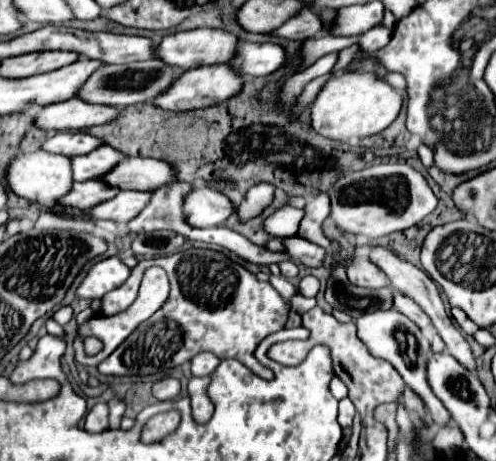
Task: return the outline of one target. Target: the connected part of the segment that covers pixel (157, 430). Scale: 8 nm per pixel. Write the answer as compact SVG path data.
M171 410L171 412L165 412L165 414L153 416L153 418L145 424L145 428L143 428L143 432L141 432L141 442L153 444L153 442L157 442L157 440L163 440L165 436L169 436L169 434L173 434L173 432L177 430L179 420L181 420L181 416L179 416L177 410Z

